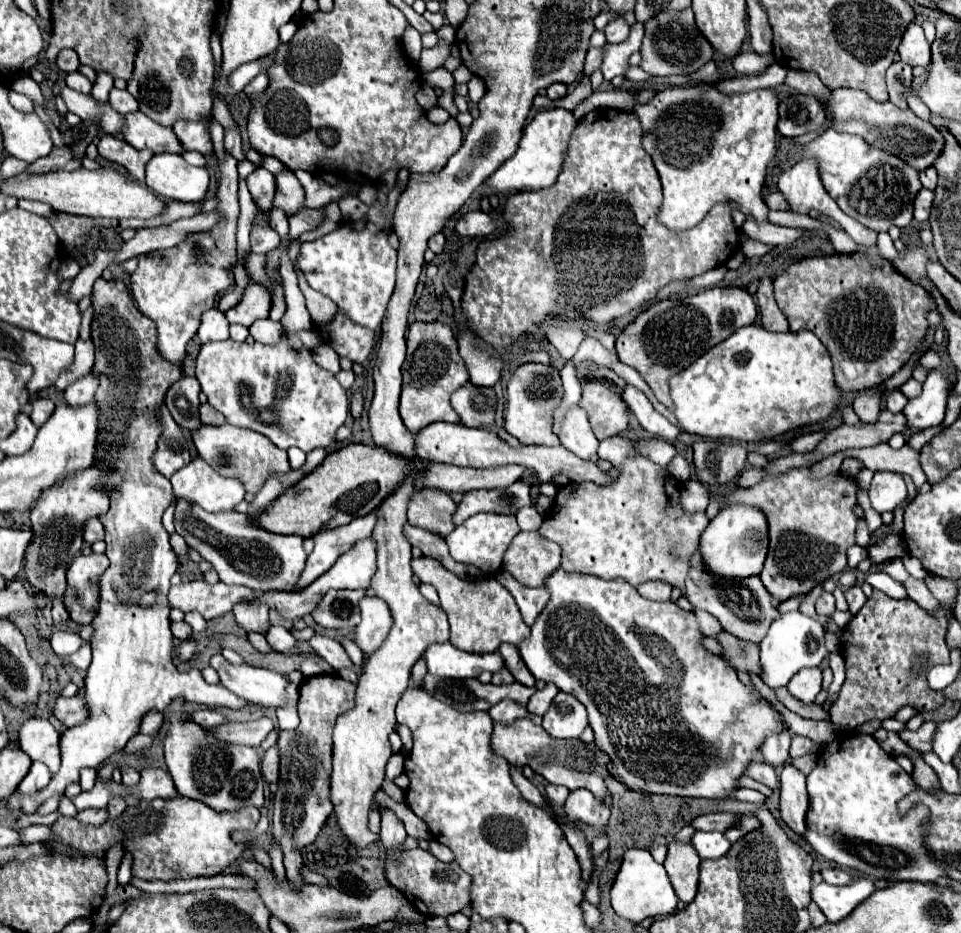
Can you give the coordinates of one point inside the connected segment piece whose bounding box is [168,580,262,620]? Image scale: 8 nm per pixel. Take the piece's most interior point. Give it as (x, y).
(211, 601)

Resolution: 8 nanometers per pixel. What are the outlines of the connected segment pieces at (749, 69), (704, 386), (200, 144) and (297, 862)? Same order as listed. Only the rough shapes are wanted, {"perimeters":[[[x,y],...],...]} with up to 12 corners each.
{"perimeters":[[[742,52],[732,58],[736,72],[758,72],[774,64],[772,54]],[[736,330],[670,380],[688,434],[760,442],[838,408],[808,330]],[[206,118],[178,120],[172,130],[184,150],[204,154],[207,168],[218,169]],[[352,682],[300,684],[300,724],[278,732],[272,836],[302,886],[300,850],[328,816],[332,730]]]}

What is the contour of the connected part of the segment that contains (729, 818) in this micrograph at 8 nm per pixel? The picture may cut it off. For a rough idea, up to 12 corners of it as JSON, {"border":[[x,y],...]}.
{"border":[[706,814],[690,822],[694,830],[724,832],[734,826],[734,814]]}

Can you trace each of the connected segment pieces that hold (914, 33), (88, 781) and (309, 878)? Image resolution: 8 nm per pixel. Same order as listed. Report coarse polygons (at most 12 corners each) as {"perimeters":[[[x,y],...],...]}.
{"perimeters":[[[912,22],[898,46],[910,66],[930,64],[930,44],[920,22]],[[84,768],[80,772],[82,790],[94,786],[97,771]],[[306,865],[301,874],[307,884],[328,885],[324,876],[314,873]]]}

